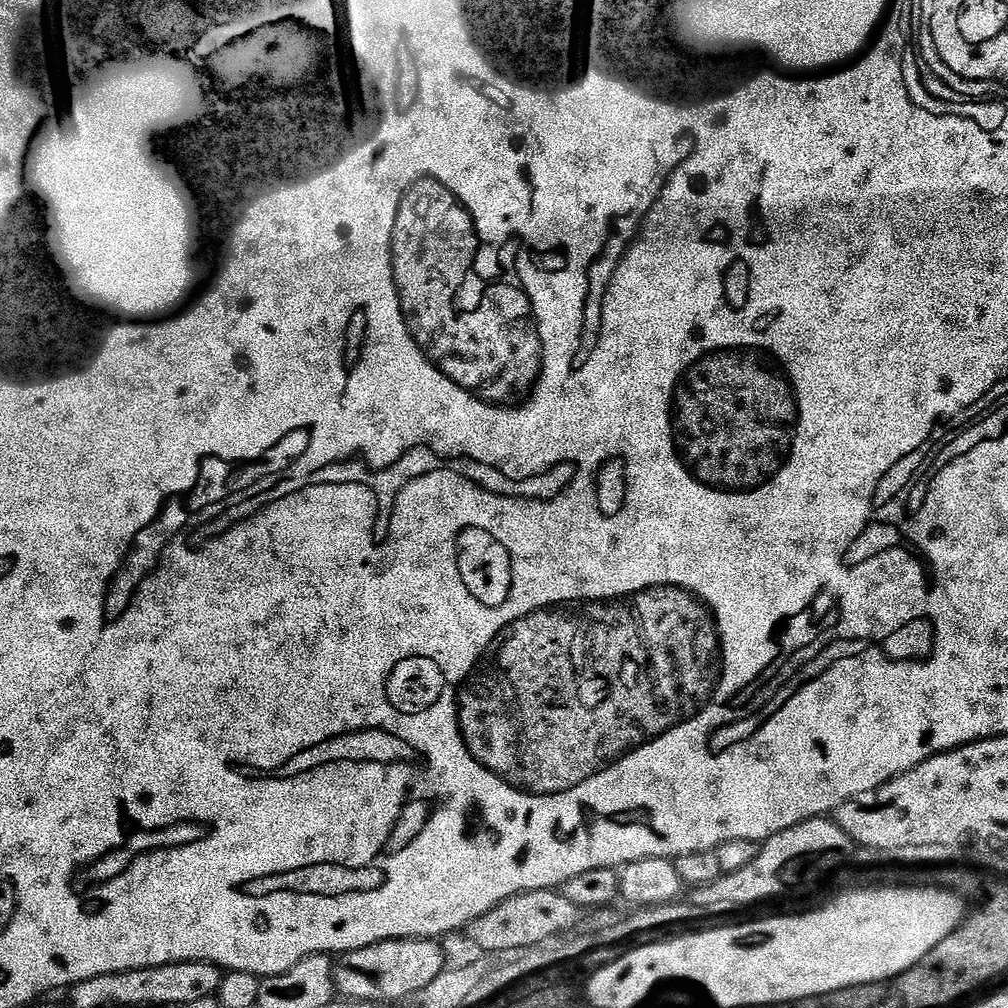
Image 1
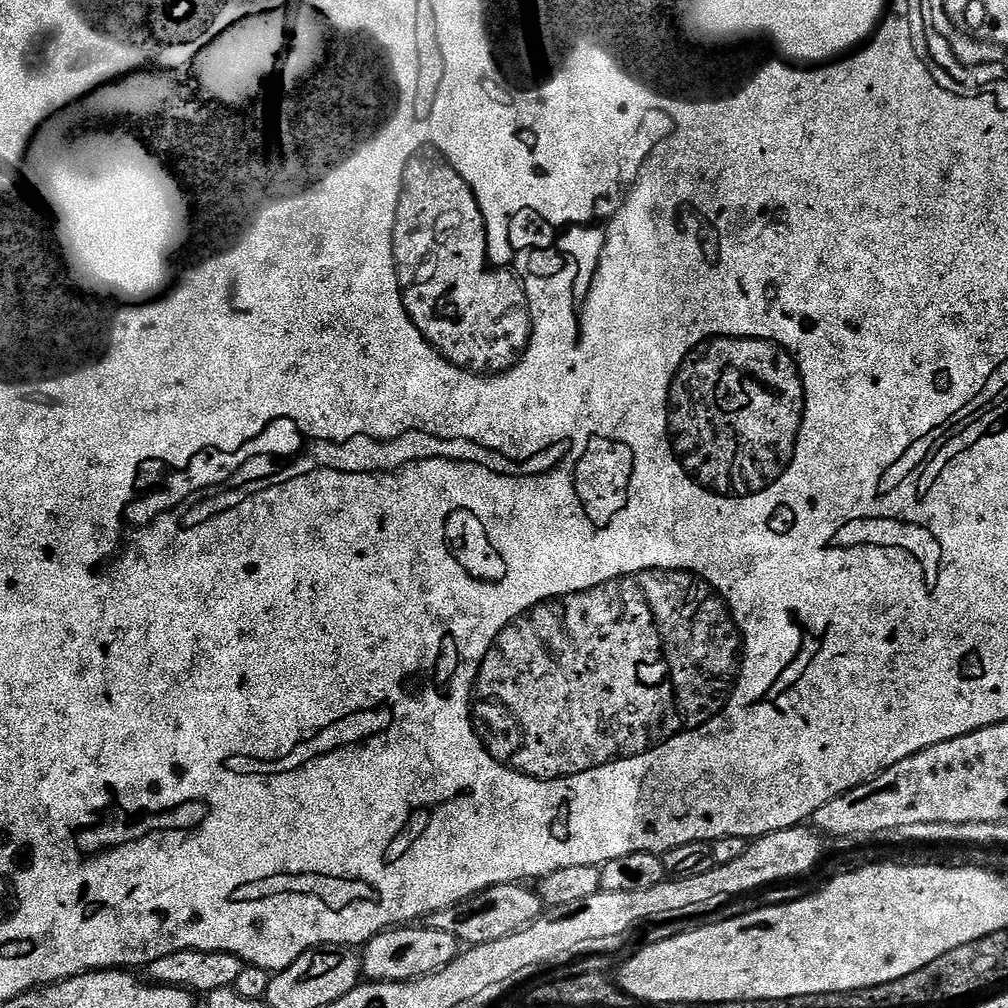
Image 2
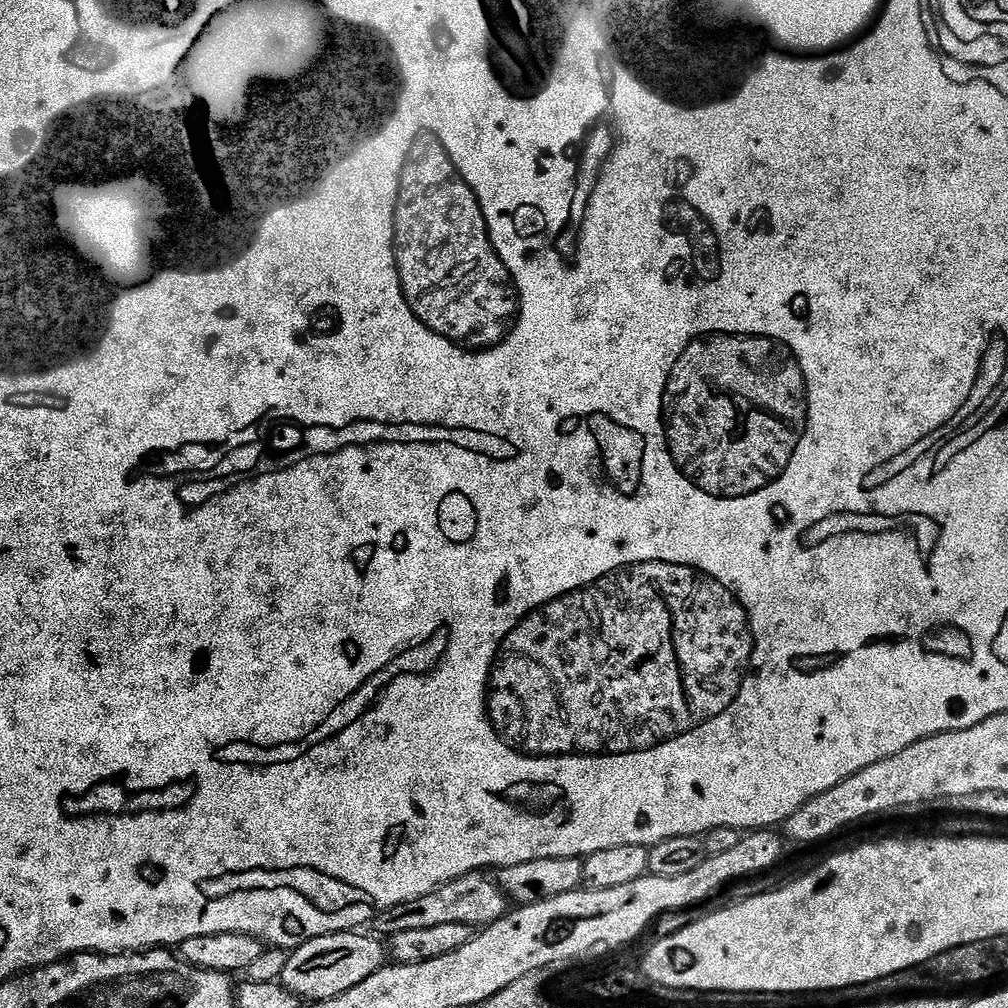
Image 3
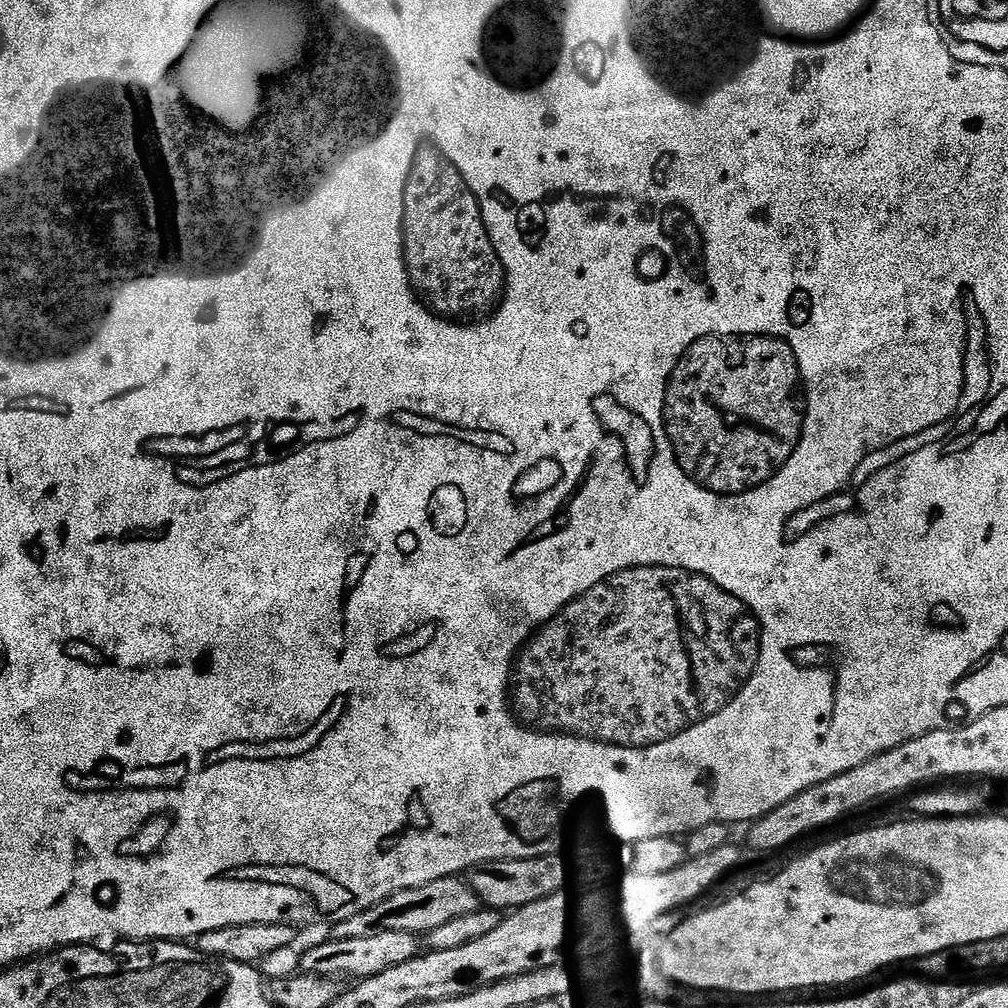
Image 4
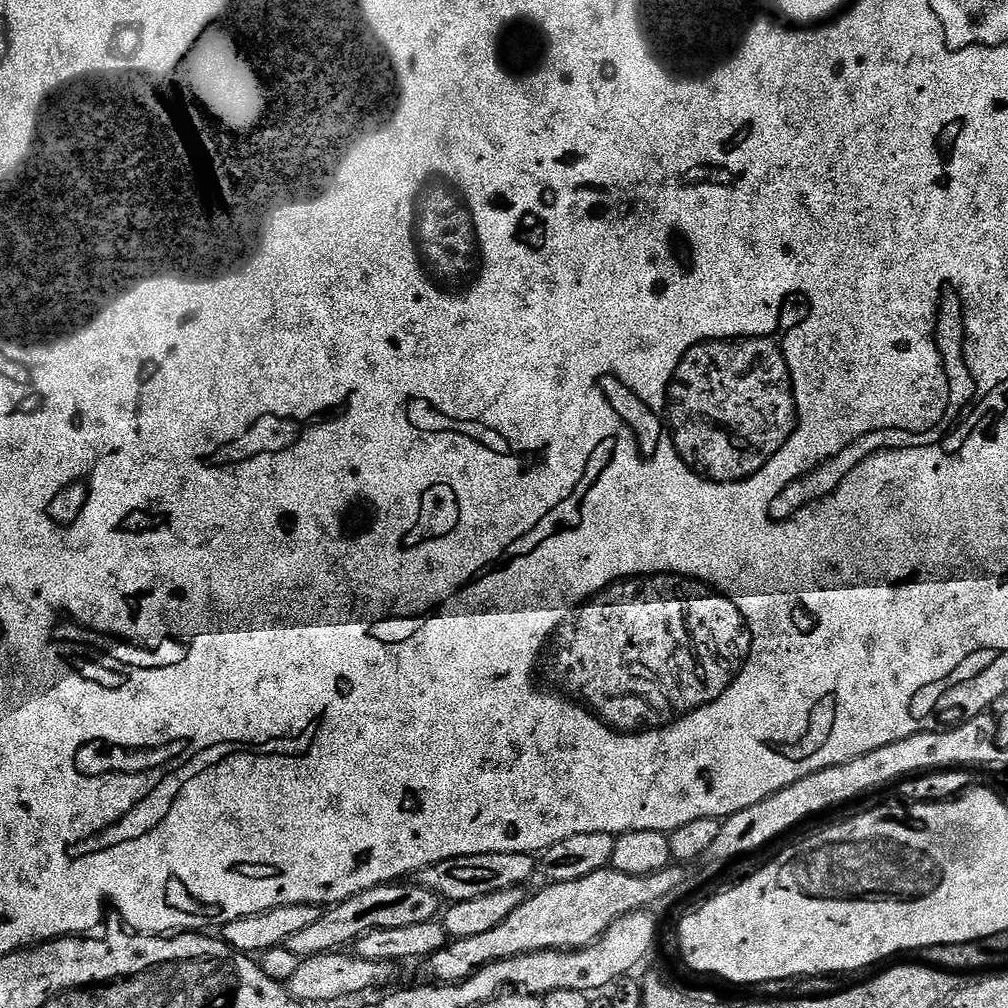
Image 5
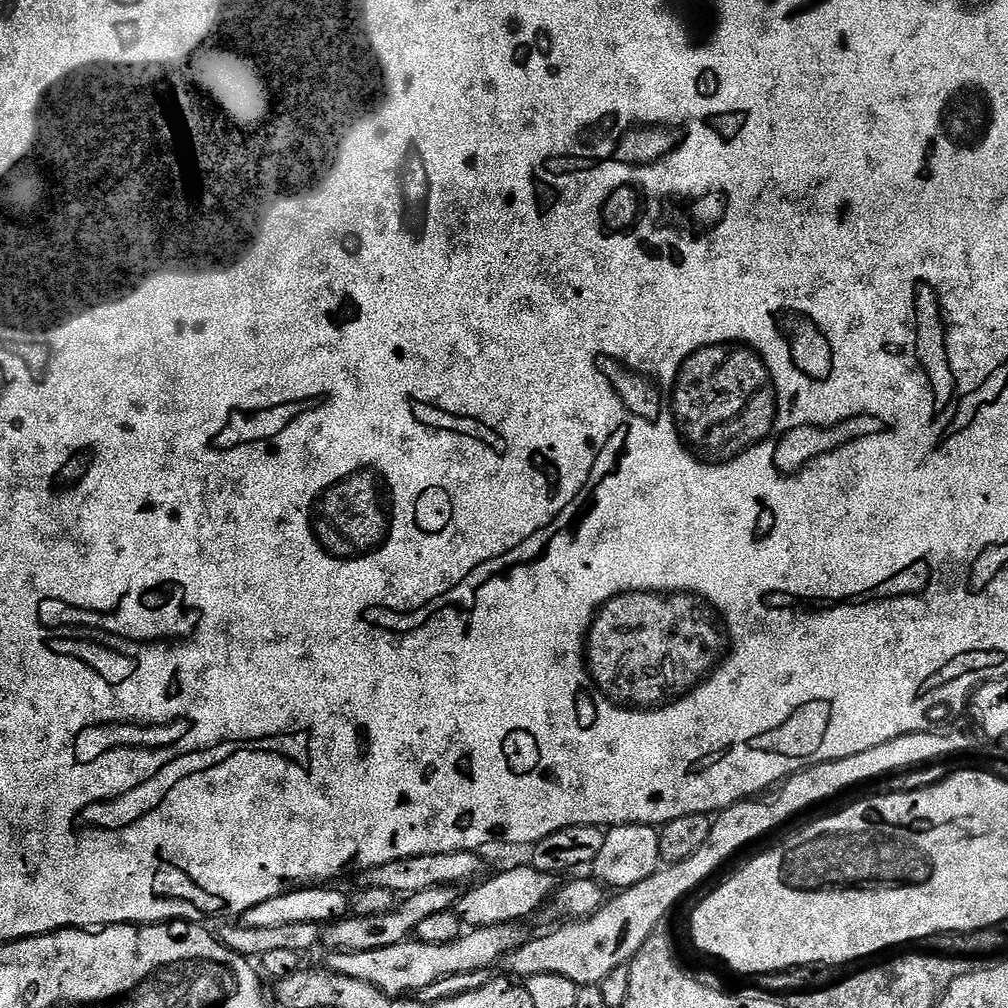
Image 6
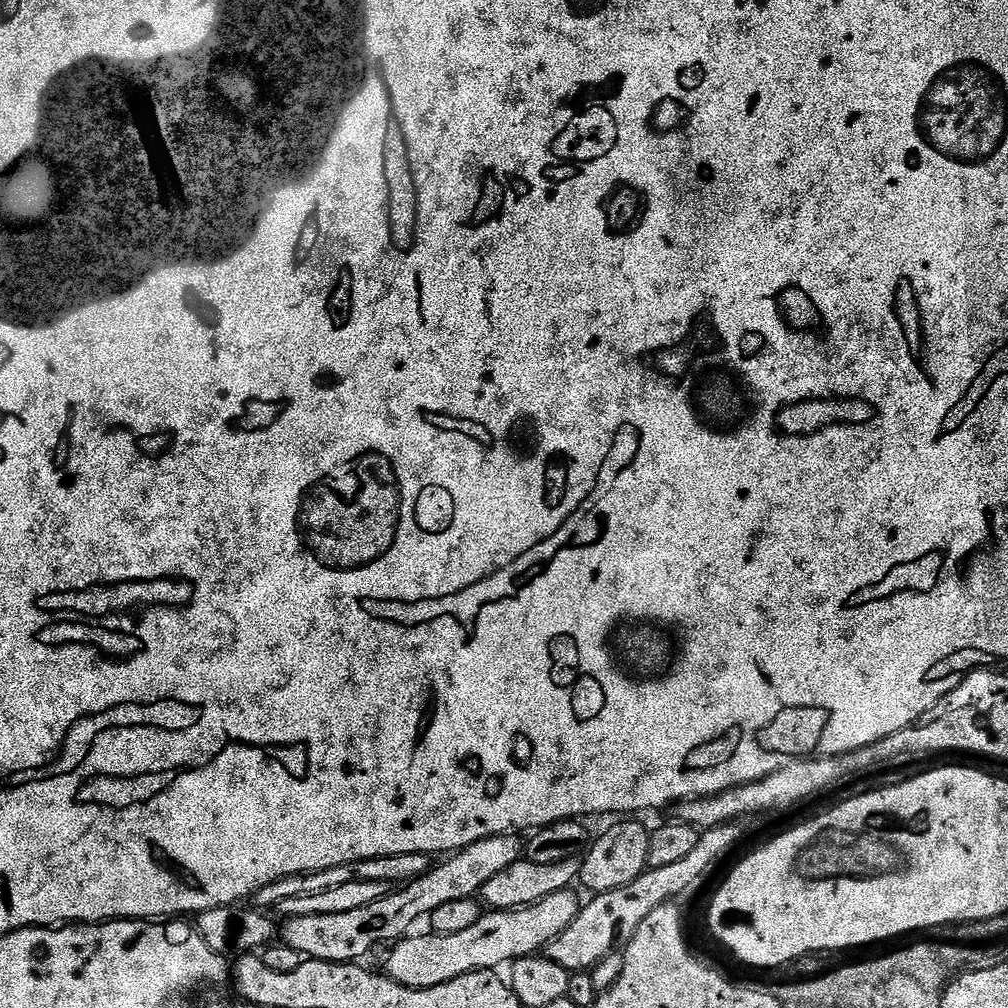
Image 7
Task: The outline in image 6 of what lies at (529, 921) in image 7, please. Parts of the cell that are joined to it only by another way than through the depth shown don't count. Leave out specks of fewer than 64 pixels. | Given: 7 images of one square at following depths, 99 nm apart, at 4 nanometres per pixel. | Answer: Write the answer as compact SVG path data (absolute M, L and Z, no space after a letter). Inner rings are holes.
M516 924L474 928L465 931L460 939L449 944L424 944L418 939L409 938L403 944L386 946L378 950L361 952L336 950L326 961L326 967L329 972L337 972L346 978L370 982L370 986L382 990L388 996L404 998L409 994L418 994L426 986L442 978L450 978L450 974L482 972L491 969L491 964L499 965L508 953L524 943L525 933L520 933L518 929Z

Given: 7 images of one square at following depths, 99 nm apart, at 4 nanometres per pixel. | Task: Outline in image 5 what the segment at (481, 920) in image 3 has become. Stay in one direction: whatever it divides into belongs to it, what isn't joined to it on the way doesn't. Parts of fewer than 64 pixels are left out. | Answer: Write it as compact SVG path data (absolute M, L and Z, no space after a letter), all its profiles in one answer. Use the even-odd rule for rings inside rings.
M419 884L406 885L380 885L329 907L317 922L288 938L284 947L300 959L321 956L345 947L348 942L355 943L372 929L397 929L437 919L442 908L440 897Z

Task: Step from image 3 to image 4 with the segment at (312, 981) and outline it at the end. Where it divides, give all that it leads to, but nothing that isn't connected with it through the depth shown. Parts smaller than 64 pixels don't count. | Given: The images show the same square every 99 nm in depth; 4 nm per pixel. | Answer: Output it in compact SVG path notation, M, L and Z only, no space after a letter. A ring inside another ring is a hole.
M386 930L385 933L376 933L372 937L360 937L360 938L346 938L345 940L337 940L335 938L328 938L328 941L325 944L316 944L312 949L307 953L306 951L301 955L300 958L300 967L303 969L307 975L310 976L327 976L329 978L341 978L340 976L353 976L351 979L353 981L359 982L370 978L374 974L382 974L382 970L390 970L390 966L402 966L402 962L410 962L414 957L421 955L422 944L420 948L419 939L415 935L412 935L409 932L403 932L402 930Z

